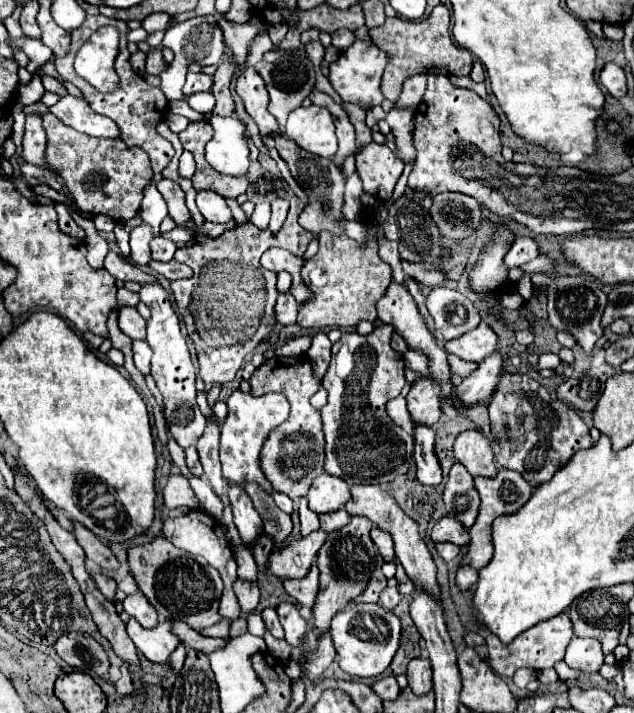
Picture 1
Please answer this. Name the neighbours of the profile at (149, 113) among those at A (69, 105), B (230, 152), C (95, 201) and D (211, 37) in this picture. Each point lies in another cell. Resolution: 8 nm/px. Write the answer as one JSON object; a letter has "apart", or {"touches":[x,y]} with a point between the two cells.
{"A":{"touches":[104,115]},"B":"apart","C":{"touches":[143,150]},"D":{"touches":[163,92]}}

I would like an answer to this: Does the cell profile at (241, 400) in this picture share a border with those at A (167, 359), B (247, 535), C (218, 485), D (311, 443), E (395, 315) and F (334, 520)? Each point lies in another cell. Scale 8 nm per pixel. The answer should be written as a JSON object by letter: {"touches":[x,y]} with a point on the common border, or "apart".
{"A":"apart","B":{"touches":[236,484]},"C":{"touches":[218,457]},"D":{"touches":[272,430]},"E":"apart","F":"apart"}

